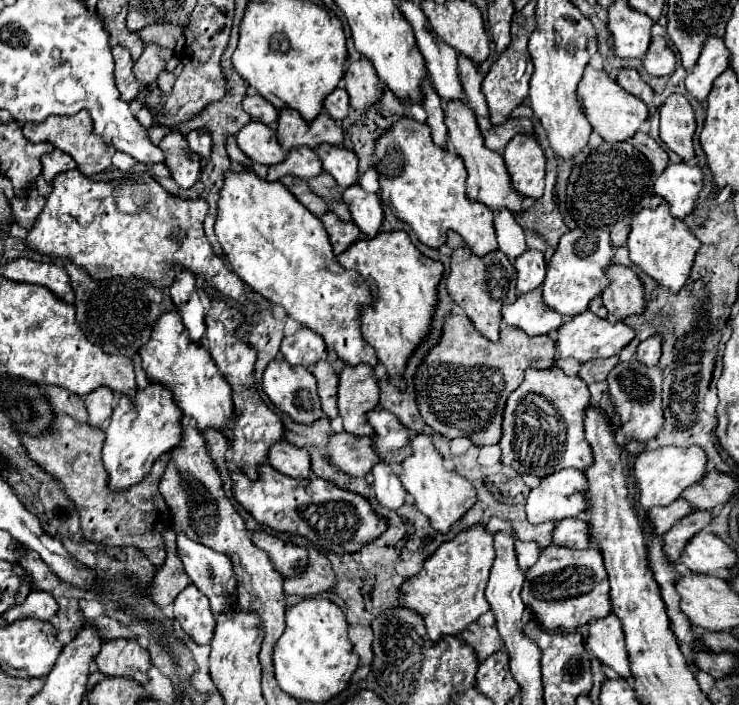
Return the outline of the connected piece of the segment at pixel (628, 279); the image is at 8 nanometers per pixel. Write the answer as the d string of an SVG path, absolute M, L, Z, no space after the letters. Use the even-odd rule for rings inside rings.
M609 265L605 269L605 275L609 279L609 285L601 293L601 299L607 311L617 319L641 313L645 305L641 279L623 265Z

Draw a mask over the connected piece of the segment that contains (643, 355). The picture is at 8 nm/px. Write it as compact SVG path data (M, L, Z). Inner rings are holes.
M653 335L639 343L635 359L647 367L653 367L653 365L657 365L659 355L661 355L661 335Z

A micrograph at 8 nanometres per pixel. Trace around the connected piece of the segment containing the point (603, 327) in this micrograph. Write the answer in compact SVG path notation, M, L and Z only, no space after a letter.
M583 311L557 329L557 357L559 361L575 359L579 363L599 359L599 357L611 357L617 355L633 337L635 337L633 329L629 329L625 323L621 321L609 323L607 319L599 319L591 311Z

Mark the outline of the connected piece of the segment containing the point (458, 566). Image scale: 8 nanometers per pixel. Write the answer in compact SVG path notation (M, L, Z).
M473 525L471 529L461 531L451 541L441 543L437 551L423 563L423 569L417 575L405 579L405 583L399 587L399 595L403 595L399 607L413 609L423 619L431 641L439 641L443 635L459 635L467 625L471 625L483 613L489 611L489 603L485 601L483 593L487 587L491 565L493 565L493 535L485 533L483 525Z

